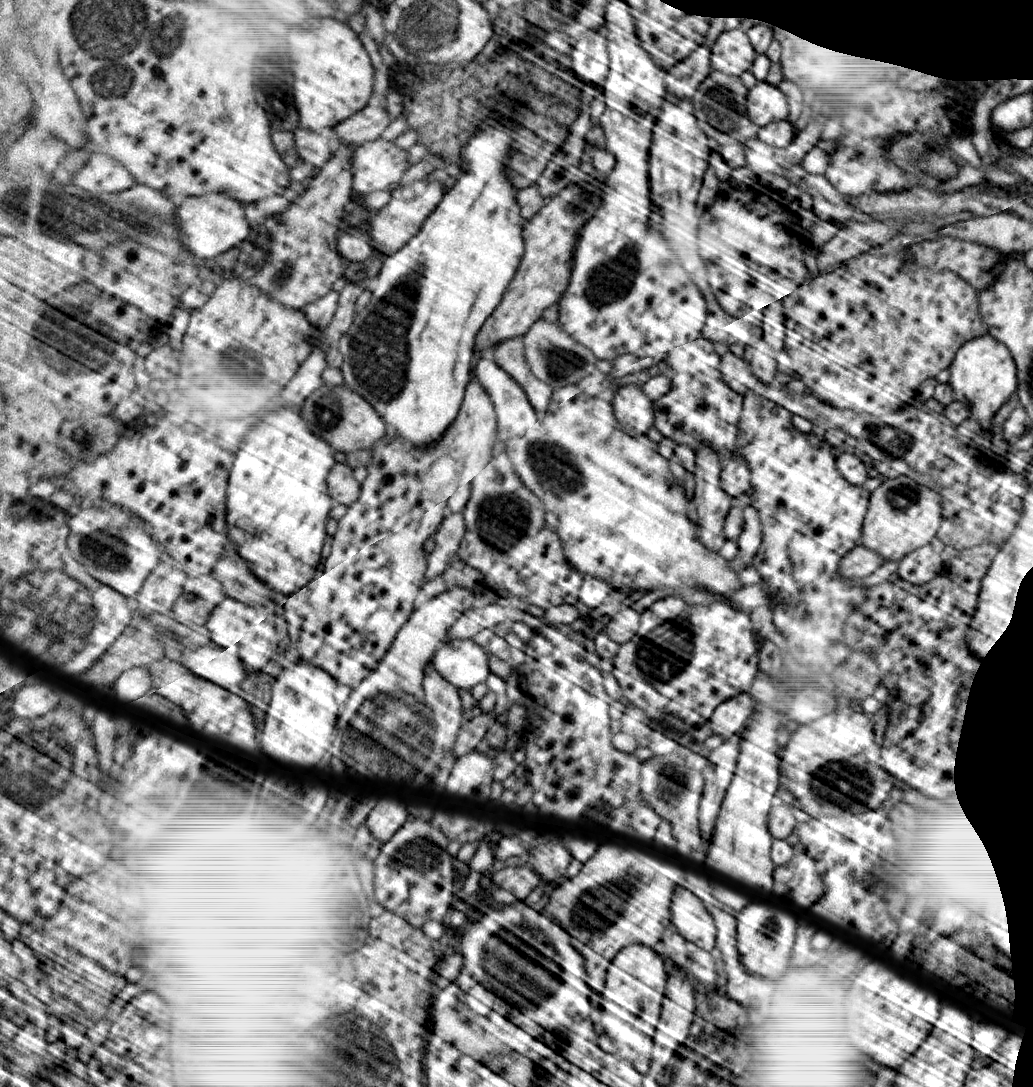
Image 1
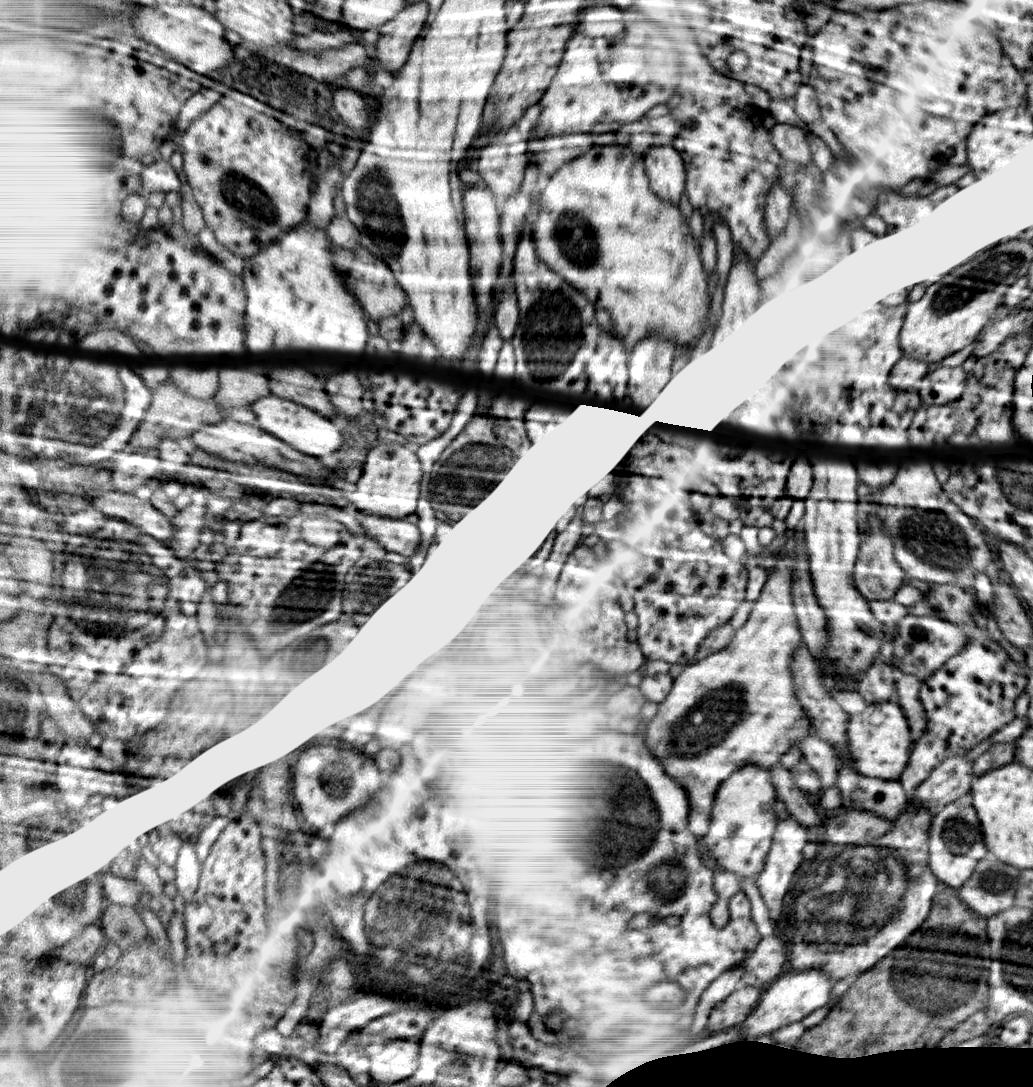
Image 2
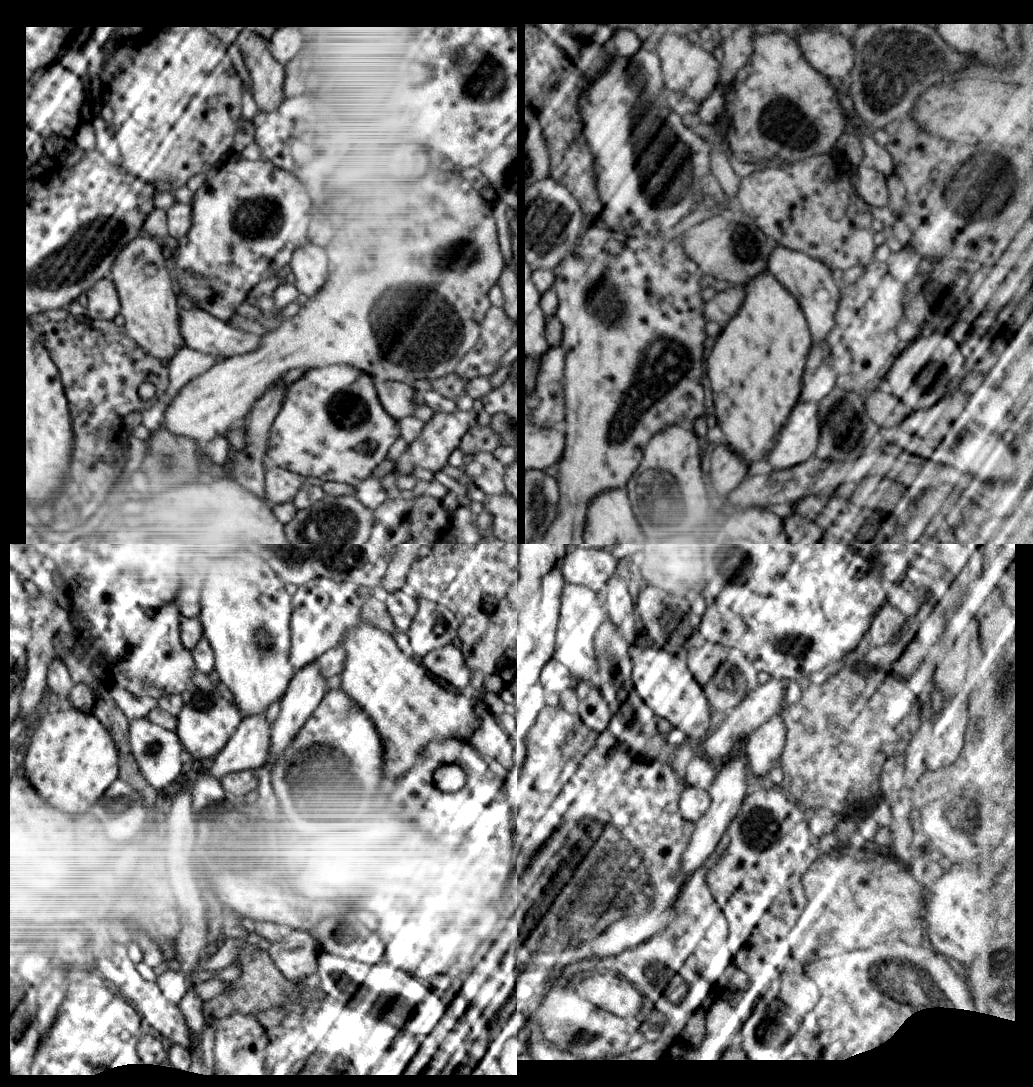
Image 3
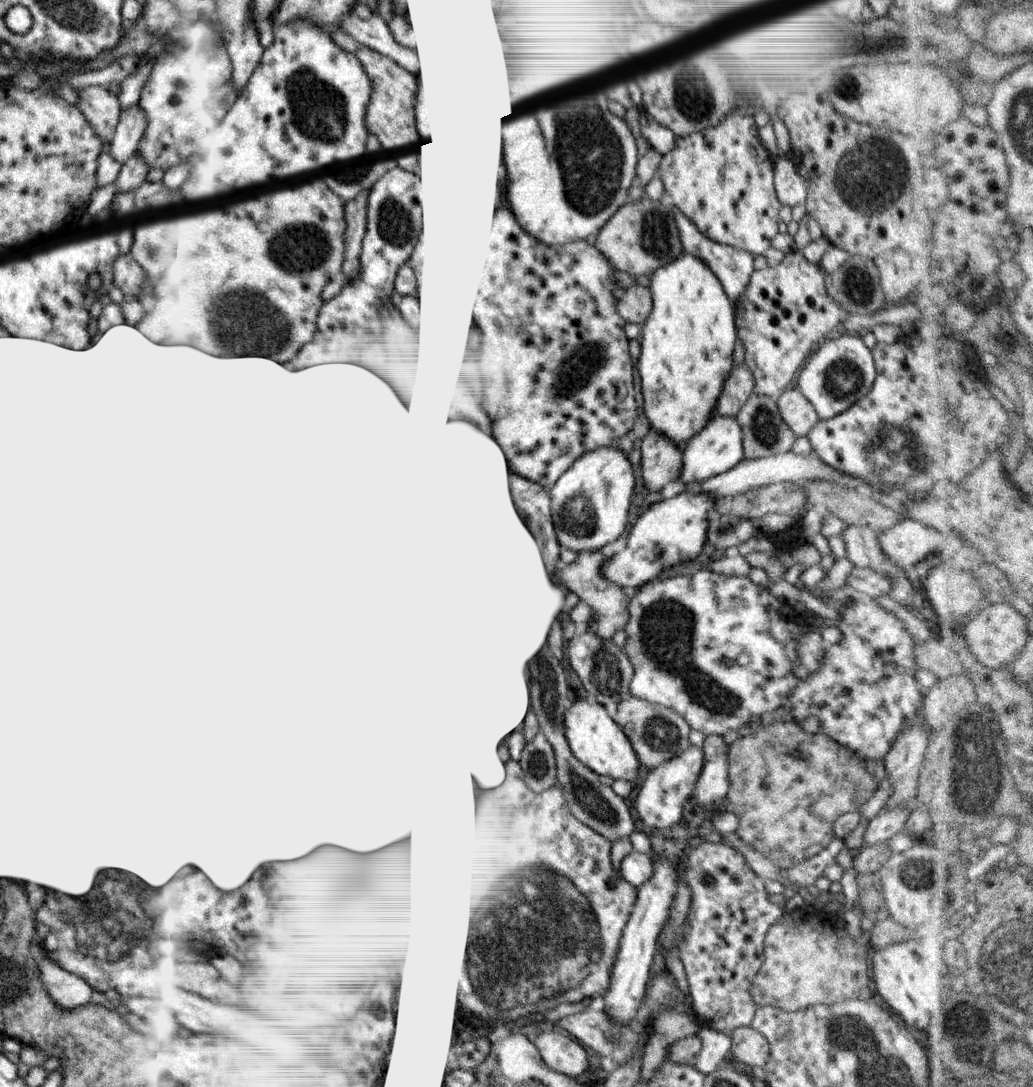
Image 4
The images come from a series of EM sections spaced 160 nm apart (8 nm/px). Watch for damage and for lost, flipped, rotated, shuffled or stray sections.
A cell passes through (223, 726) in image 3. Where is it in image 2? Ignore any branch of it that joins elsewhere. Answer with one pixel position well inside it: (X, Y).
(878, 740)

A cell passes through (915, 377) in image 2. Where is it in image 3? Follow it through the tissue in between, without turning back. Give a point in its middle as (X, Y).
(204, 333)

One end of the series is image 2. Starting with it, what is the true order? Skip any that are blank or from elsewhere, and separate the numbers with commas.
2, 1, 4, 3

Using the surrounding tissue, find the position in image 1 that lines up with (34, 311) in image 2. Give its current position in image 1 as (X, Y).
(30, 494)

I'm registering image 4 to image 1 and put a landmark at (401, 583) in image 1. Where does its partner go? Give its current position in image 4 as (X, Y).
(509, 378)

